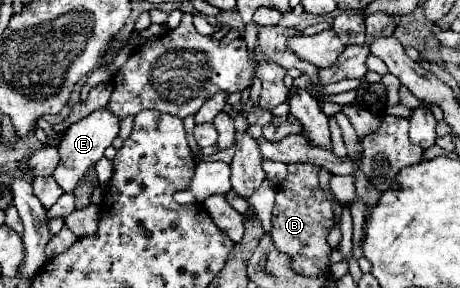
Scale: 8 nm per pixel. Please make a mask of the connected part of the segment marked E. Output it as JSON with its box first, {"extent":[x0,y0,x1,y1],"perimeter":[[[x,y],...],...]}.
{"extent":[52,108,120,192],"perimeter":[[[102,108],[102,110],[96,110],[92,112],[90,116],[82,118],[80,122],[72,124],[60,138],[60,144],[58,144],[58,154],[60,154],[60,164],[56,168],[56,172],[52,174],[56,184],[64,190],[64,192],[72,192],[90,172],[90,168],[104,156],[104,150],[112,144],[112,140],[118,136],[118,130],[120,130],[120,122],[118,118]]]}

